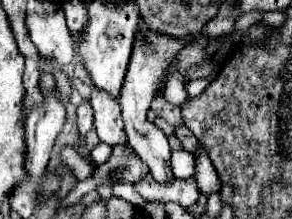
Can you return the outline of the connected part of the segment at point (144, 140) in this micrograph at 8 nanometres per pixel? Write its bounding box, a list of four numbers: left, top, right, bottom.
[118,29,186,183]

